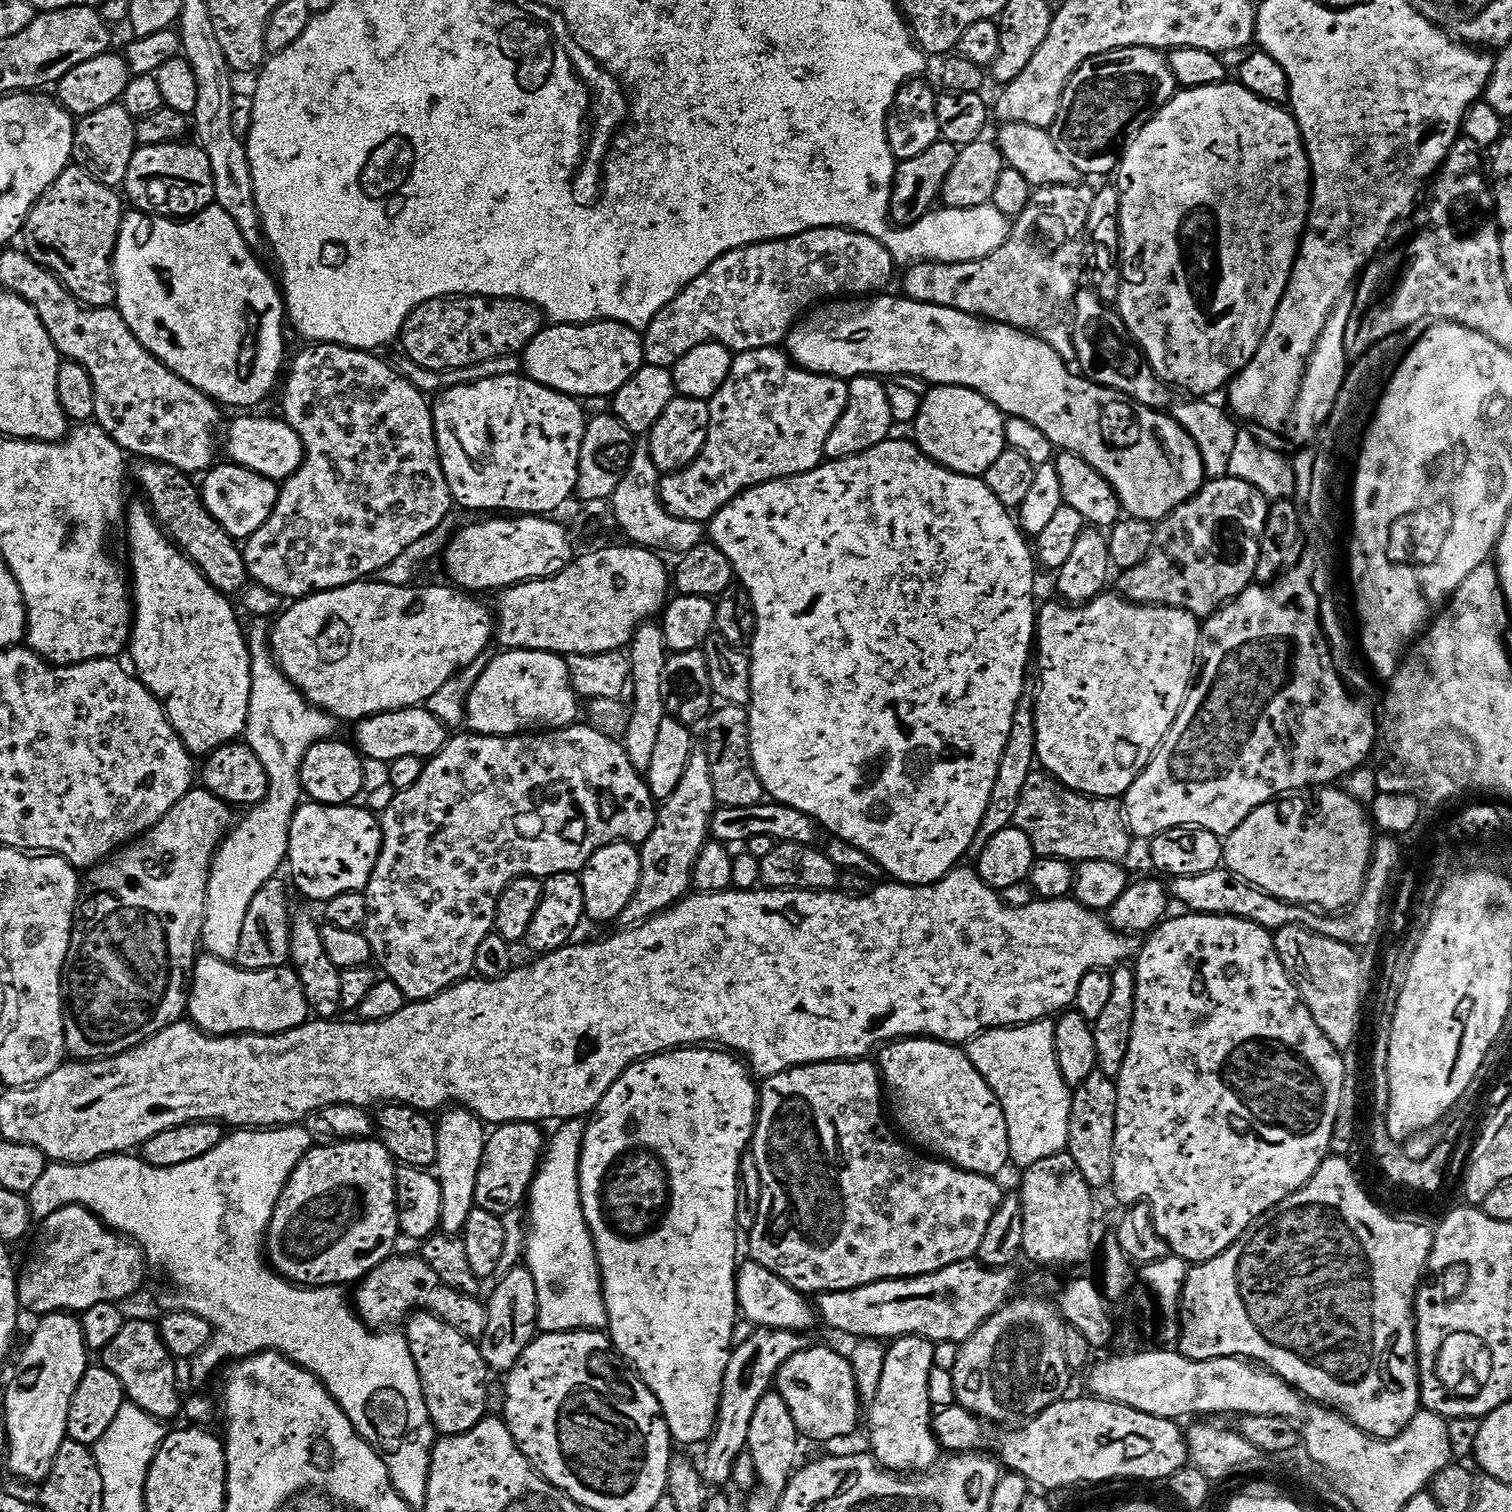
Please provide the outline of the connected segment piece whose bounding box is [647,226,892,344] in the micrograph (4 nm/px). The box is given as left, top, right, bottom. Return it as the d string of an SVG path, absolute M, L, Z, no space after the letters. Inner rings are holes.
M847 226L805 228L808 228L805 232L796 232L793 236L780 234L777 235L780 236L777 240L744 244L741 248L732 248L729 252L722 253L717 260L709 259L675 293L677 296L665 308L660 308L653 314L652 321L650 316L647 321L649 338L656 344L664 344L667 340L674 339L679 332L705 332L708 335L705 337L718 342L728 342L731 336L752 336L755 332L770 327L783 312L790 311L795 304L800 304L803 300L819 301L821 298L836 298L841 294L872 294L883 289L880 287L883 286L884 280L891 278L892 256L883 248L885 245L881 241Z

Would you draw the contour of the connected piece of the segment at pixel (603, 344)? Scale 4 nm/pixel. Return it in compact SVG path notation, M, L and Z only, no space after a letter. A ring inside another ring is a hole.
M619 320L556 322L548 327L552 328L544 328L541 332L539 329L523 345L523 371L528 379L537 380L555 392L573 398L588 396L592 388L600 388L608 383L611 385L628 364L628 347L632 344L632 336L628 333L629 325Z

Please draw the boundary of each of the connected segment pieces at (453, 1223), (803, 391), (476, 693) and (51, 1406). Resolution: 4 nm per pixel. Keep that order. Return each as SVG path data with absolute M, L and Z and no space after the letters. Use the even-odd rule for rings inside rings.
M456 1106L444 1114L445 1116L436 1124L438 1158L434 1165L434 1175L442 1186L439 1231L446 1236L460 1236L466 1226L466 1218L470 1218L473 1208L476 1207L478 1170L482 1170L486 1125L479 1116L475 1116L467 1108Z
M752 348L749 352L740 352L730 368L731 364L718 387L711 393L707 401L709 404L706 404L707 411L708 408L712 411L712 425L704 440L704 452L708 456L687 461L683 469L684 488L676 492L681 506L689 508L693 512L691 515L696 518L700 518L708 507L713 507L712 499L719 492L728 491L728 494L732 494L749 487L753 482L763 482L791 469L788 467L799 454L820 407L832 396L834 380L831 375L809 372L793 362L787 351L781 349L779 352L776 348Z
M525 648L515 650L501 651L501 656L496 656L480 672L480 677L471 682L467 689L467 707L466 707L466 724L473 732L481 732L484 736L514 736L517 734L527 733L529 730L539 729L541 726L567 726L577 723L576 703L578 703L577 694L571 684L571 674L568 672L568 664L563 655L555 652L531 652Z
M49 1312L39 1317L38 1323L24 1348L20 1369L3 1393L8 1427L6 1463L18 1479L29 1480L33 1486L47 1478L54 1458L58 1458L58 1446L68 1435L68 1411L74 1390L78 1390L78 1382L82 1382L90 1366L90 1349L75 1315Z

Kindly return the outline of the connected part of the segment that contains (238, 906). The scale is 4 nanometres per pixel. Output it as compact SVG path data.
M256 618L252 622L252 629L249 627L246 632L248 652L252 656L252 685L242 740L250 750L254 750L254 754L258 754L258 762L262 762L266 770L268 793L261 804L245 811L248 813L244 821L224 836L212 857L202 948L209 952L209 957L225 962L235 961L238 954L242 922L246 922L246 910L250 910L254 894L258 894L265 882L279 873L276 871L280 867L285 867L288 823L302 803L300 766L312 745L331 740L337 735L337 721L329 713L309 704L276 665L266 643L265 621Z

